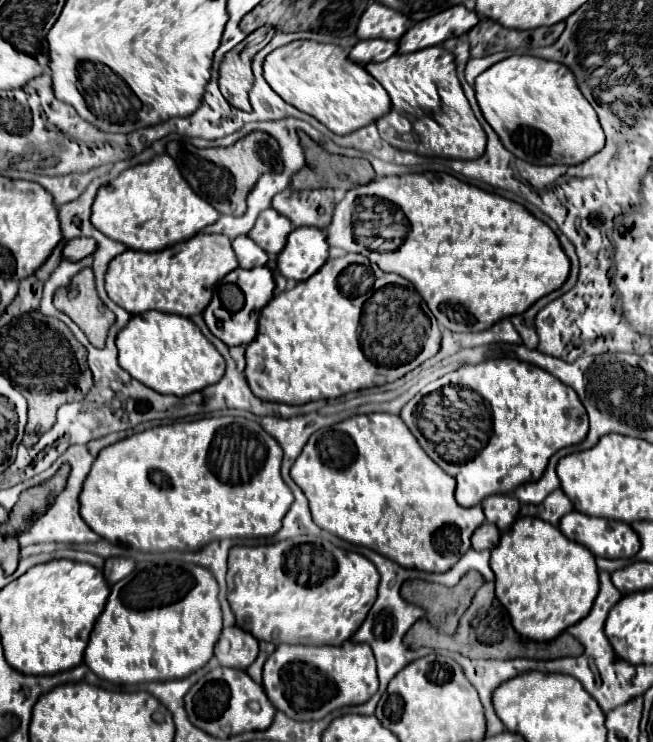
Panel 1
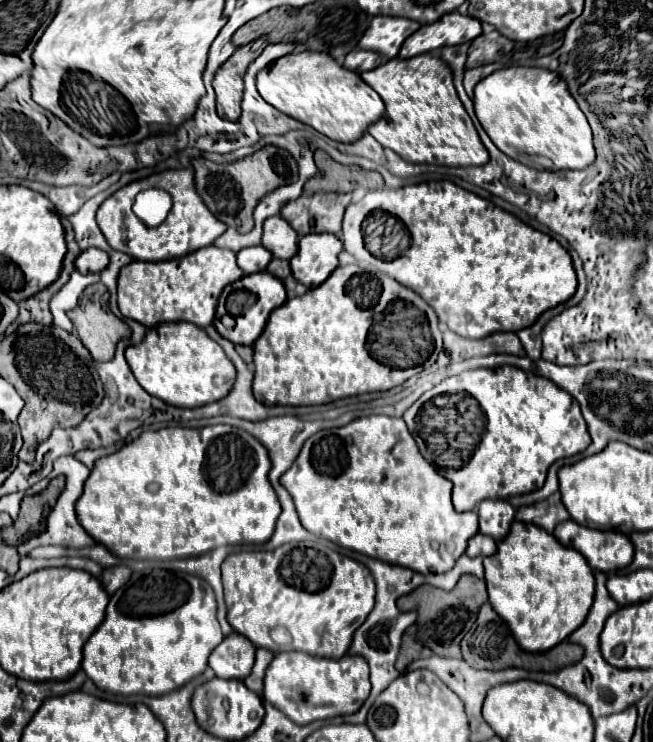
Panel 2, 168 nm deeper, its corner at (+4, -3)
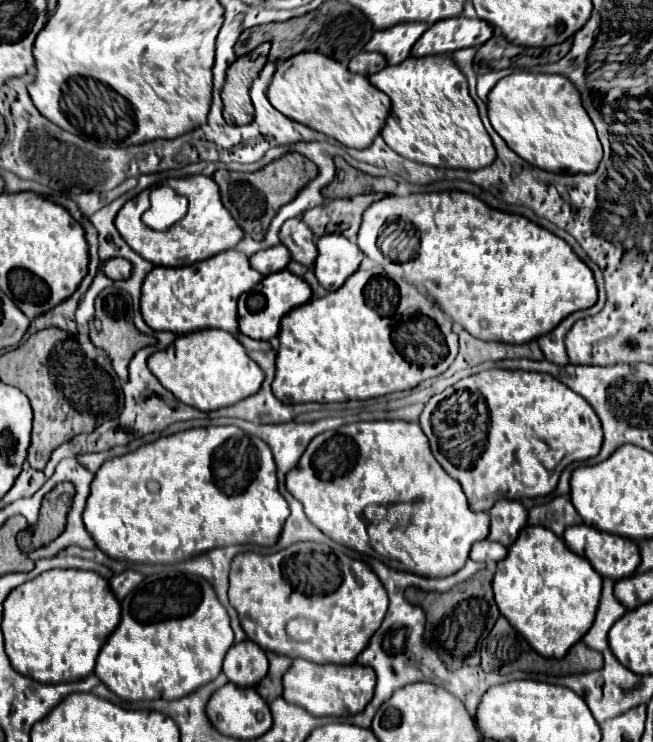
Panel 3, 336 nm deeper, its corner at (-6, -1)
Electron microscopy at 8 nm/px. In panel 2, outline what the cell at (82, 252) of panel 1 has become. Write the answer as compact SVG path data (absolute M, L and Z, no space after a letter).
M85 249L75 257L75 269L83 275L93 271L103 271L107 263L109 263L109 257L101 249Z

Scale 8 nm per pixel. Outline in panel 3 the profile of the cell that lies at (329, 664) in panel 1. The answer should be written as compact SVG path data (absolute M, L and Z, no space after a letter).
M295 659L291 669L283 675L283 699L307 709L311 715L355 715L373 699L375 671L357 663L351 665L317 665L305 659Z

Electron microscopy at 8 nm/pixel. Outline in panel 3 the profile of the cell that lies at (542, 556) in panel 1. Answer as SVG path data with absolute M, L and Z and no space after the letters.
M527 525L509 547L509 555L497 563L493 593L501 615L539 655L561 659L593 625L601 577L583 557L571 553L555 533Z

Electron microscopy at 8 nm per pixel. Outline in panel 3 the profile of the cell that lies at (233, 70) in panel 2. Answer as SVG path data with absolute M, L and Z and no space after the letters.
M259 45L245 57L239 57L229 69L221 91L223 117L229 125L247 125L253 121L253 103L249 97L249 87L267 63L269 45Z

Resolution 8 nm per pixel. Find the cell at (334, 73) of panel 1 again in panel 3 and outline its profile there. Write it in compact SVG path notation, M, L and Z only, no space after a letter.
M311 51L293 55L277 65L273 81L267 89L267 99L285 117L353 149L365 149L373 143L391 109L389 97L375 89L369 79L351 73L345 65L331 57Z

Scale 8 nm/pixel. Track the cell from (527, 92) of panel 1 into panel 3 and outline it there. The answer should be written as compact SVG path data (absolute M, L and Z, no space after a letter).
M513 73L493 87L487 107L493 129L531 165L563 175L593 173L599 167L603 149L597 131L579 101L579 91L565 77Z

